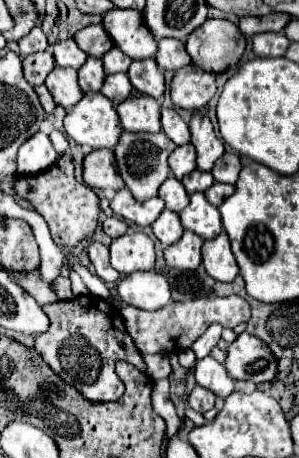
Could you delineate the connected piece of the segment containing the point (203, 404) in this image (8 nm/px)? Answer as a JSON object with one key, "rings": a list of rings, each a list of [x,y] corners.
{"rings":[[[198,385],[188,395],[188,407],[194,409],[194,411],[198,411],[198,413],[210,411],[214,407],[214,401],[216,401],[216,397],[212,395],[212,391],[206,391],[206,389],[198,387]]]}

